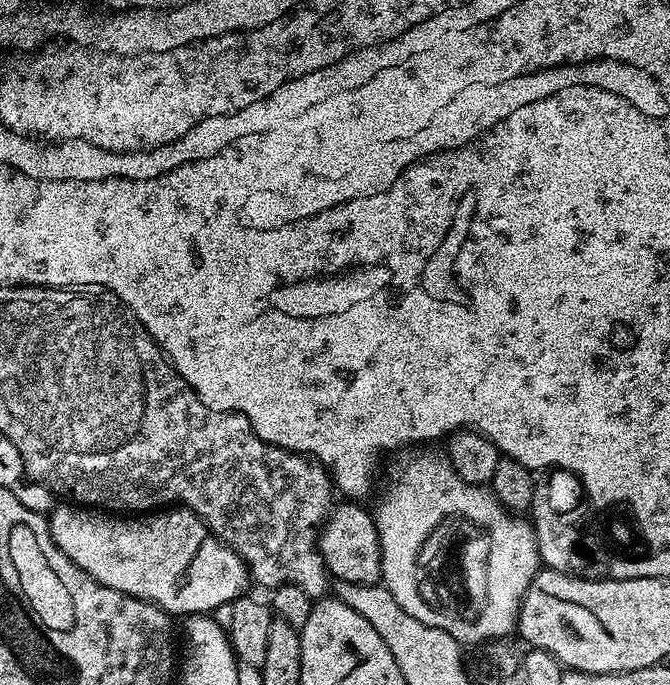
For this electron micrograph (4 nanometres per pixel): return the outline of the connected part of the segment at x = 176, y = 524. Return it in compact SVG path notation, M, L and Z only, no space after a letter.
M60 502L47 521L62 554L90 578L110 590L157 604L163 612L177 617L215 613L215 608L231 605L249 591L244 559L211 535L204 521L189 508L172 506L147 514L113 514L96 506Z

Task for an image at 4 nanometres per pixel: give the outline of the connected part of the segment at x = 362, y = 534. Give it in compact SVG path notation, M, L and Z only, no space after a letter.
M340 503L329 511L318 533L318 551L328 567L329 577L342 582L380 584L380 543L375 515L369 509L367 512L363 503Z

